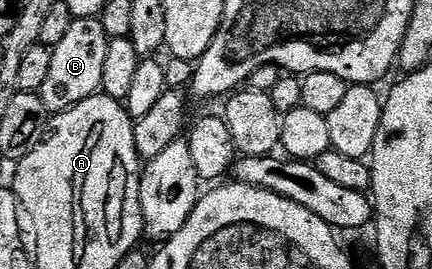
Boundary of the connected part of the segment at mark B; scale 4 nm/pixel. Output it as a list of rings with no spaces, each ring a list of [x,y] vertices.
[[[101,17],[75,18],[60,44],[51,49],[48,76],[40,91],[47,112],[51,115],[61,114],[101,91],[104,59],[108,56],[110,39]]]

